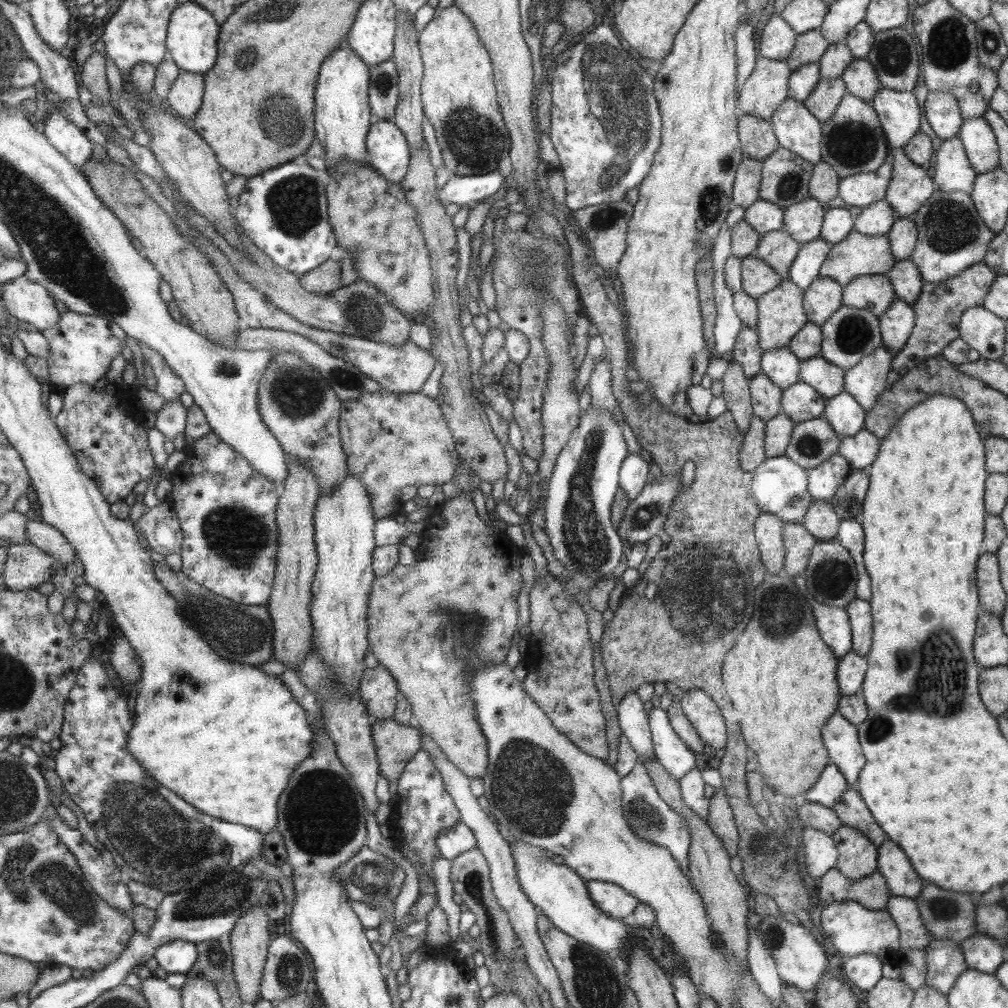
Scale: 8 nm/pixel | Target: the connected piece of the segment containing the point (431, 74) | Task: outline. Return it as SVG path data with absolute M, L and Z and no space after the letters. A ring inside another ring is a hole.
M456 5L446 10L436 8L435 11L434 18L427 22L426 28L419 35L422 60L425 63L421 85L425 116L434 127L437 143L442 150L443 164L451 174L485 175L500 169L503 162L509 161L510 152L513 151L513 136L510 136L509 125L497 100L492 57L480 39L476 26Z

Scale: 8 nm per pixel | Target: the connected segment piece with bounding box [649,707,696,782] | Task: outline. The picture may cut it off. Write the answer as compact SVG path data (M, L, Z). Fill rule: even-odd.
M662 708L650 712L649 729L655 756L676 779L681 778L696 764L692 749L676 734Z

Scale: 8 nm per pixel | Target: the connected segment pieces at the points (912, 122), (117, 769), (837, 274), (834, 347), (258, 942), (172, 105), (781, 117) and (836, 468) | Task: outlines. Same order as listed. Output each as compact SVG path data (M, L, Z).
M882 87L871 102L885 131L890 152L895 148L905 148L910 139L920 132L922 112L912 92Z
M92 657L79 674L77 687L71 692L66 707L66 723L61 736L64 746L55 755L56 769L64 779L70 797L84 810L98 839L104 844L110 861L122 869L123 881L138 881L166 895L174 894L201 887L206 882L212 883L216 878L216 870L220 870L224 864L232 871L244 867L246 860L260 857L263 840L258 830L200 814L174 792L158 786L156 780L144 772L140 761L128 749L132 722L134 720L128 712L125 689L120 690L116 686L102 658Z
M855 228L849 237L842 243L832 246L828 258L822 263L821 276L832 277L843 286L850 284L854 279L864 275L884 275L895 264L888 236L870 237L864 233L858 233Z
M842 306L832 318L821 325L824 342L821 344L820 356L840 365L846 371L860 363L862 358L883 346L881 339L880 318L872 312L849 306Z
M250 908L242 918L234 924L230 932L231 952L233 960L234 978L238 986L240 998L244 1004L254 1006L262 1000L261 988L262 979L264 978L264 968L266 963L266 954L269 954L268 946L270 945L270 930L268 930L268 916L264 908Z
M182 71L165 100L167 107L180 117L193 119L201 107L206 90L203 74Z
M787 99L778 108L771 122L779 146L790 149L804 160L817 165L821 158L821 121L809 111L804 102Z
M840 452L817 468L809 470L809 494L815 501L831 501L852 472Z

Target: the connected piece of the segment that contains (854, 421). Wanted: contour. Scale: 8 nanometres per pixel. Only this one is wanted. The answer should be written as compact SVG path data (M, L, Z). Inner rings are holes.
M844 391L828 398L823 417L833 426L838 437L844 438L855 436L865 429L867 414L856 397Z

